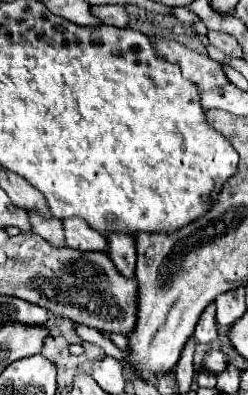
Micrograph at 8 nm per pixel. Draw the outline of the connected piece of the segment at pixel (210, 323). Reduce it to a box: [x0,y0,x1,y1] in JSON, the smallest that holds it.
[194,303,218,343]

